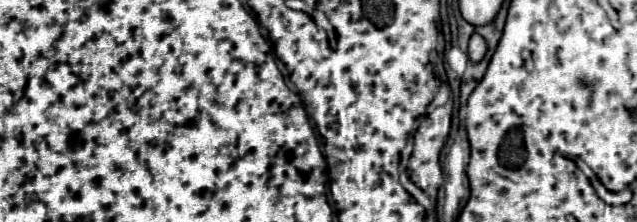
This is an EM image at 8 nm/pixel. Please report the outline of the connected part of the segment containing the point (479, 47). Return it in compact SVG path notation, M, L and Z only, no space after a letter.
M473 33L471 39L469 39L469 59L471 61L481 61L483 55L485 55L485 39L479 35L479 33Z

